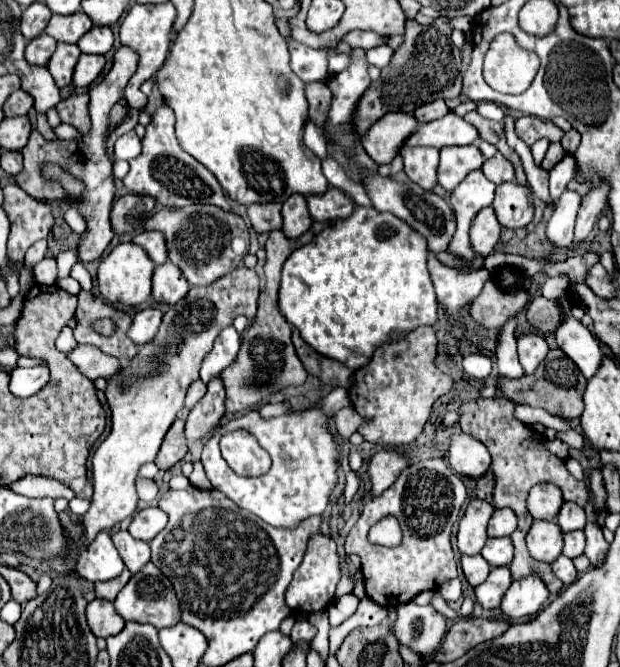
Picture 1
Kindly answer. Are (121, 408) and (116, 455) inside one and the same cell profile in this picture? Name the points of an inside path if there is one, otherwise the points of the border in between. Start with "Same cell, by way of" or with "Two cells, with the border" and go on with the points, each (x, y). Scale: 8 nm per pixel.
Same cell, by way of (124, 432)

